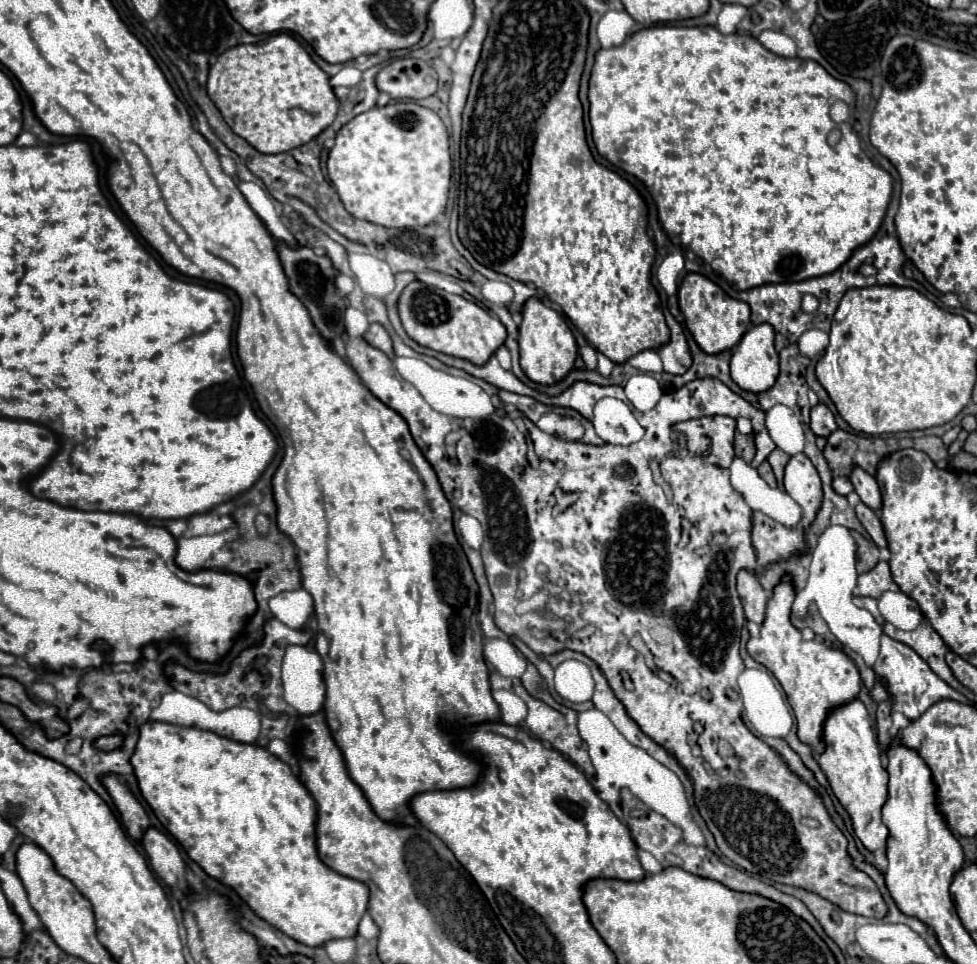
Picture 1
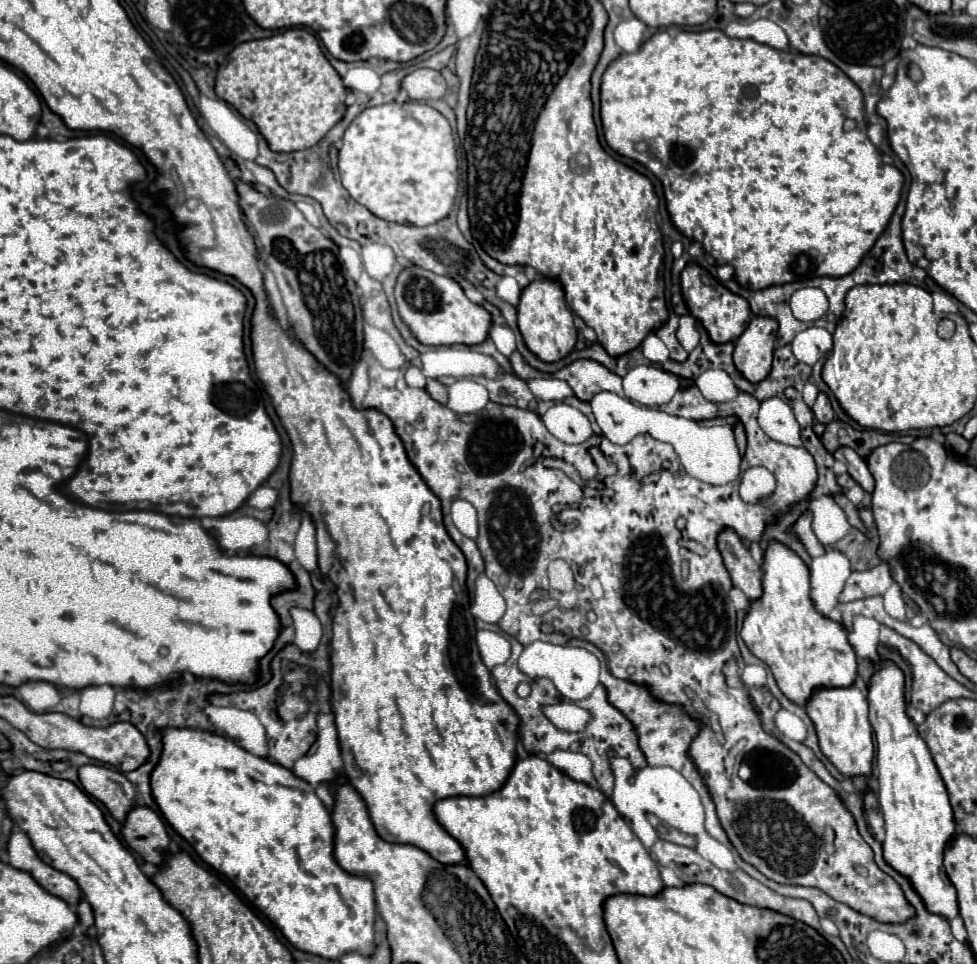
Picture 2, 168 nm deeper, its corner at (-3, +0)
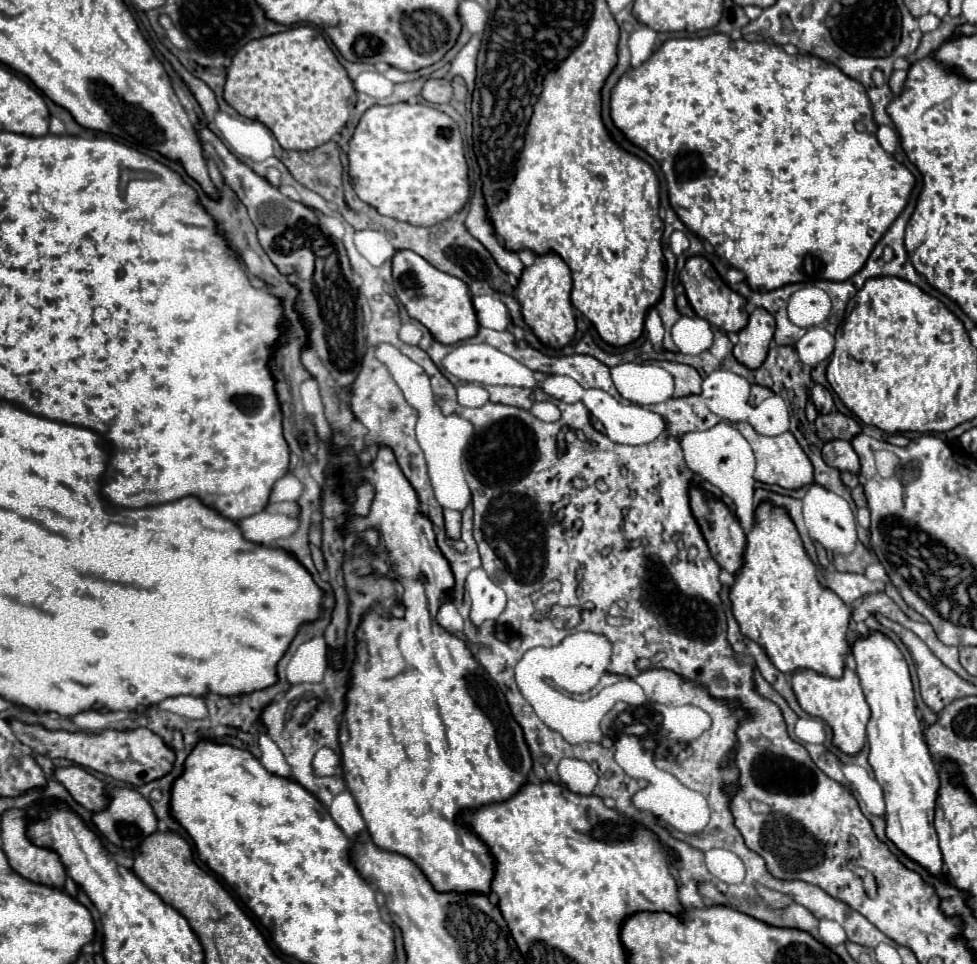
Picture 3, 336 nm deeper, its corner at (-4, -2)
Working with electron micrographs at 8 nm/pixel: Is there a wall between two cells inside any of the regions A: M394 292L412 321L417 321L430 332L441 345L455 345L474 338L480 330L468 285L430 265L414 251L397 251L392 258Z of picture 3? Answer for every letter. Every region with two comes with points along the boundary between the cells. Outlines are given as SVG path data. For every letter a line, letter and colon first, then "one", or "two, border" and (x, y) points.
A: one

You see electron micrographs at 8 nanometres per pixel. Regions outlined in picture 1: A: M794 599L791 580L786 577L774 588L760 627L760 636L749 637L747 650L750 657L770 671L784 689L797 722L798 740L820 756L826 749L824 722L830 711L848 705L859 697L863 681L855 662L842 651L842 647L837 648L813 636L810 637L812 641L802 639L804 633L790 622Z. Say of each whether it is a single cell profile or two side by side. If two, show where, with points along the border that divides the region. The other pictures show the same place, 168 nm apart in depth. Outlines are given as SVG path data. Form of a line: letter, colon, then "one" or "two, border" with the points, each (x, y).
A: one

